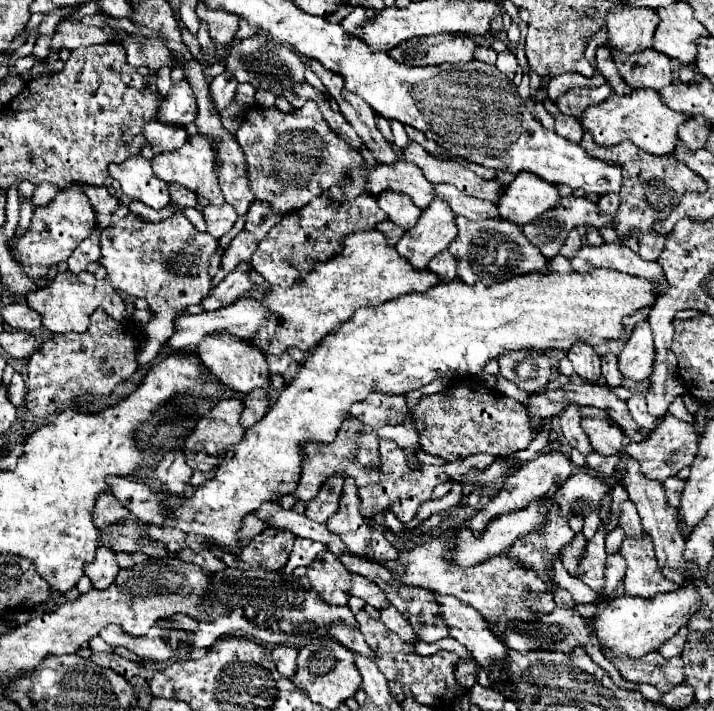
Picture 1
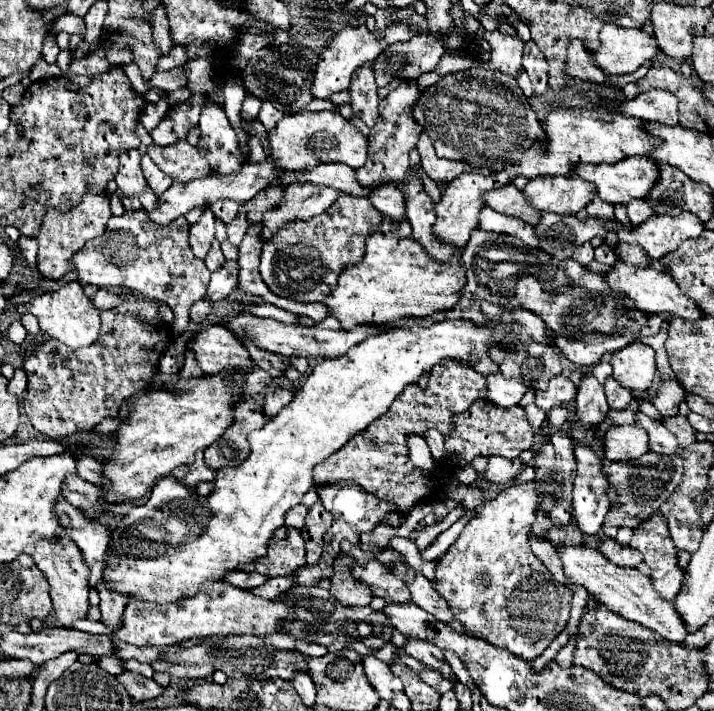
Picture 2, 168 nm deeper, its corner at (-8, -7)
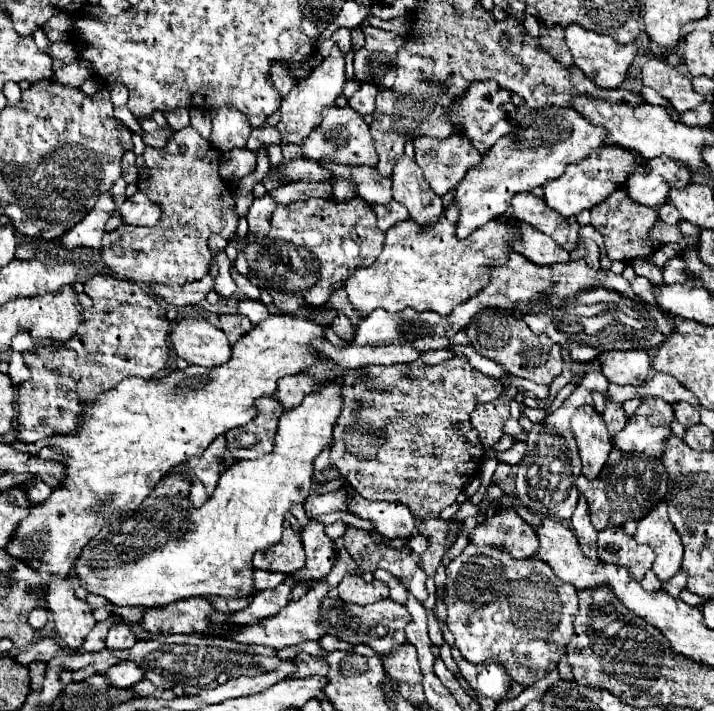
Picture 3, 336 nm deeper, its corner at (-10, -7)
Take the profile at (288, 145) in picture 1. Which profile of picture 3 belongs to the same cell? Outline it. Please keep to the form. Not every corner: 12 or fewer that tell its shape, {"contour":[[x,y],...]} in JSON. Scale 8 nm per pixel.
{"contour":[[324,107],[302,155],[376,165],[372,135],[350,107]]}

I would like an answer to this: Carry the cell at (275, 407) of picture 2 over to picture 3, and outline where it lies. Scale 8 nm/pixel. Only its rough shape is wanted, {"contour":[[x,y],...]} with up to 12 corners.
{"contour":[[306,373],[284,377],[274,399],[292,409],[316,383]]}

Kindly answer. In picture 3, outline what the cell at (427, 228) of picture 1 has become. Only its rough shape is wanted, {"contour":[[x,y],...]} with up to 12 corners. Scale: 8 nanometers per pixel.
{"contour":[[518,107],[516,135],[454,189],[458,239],[606,145],[570,107]]}

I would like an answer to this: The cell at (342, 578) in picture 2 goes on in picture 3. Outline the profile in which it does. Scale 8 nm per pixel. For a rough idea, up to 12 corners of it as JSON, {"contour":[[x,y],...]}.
{"contour":[[346,573],[338,585],[346,603],[370,605],[388,597],[388,585]]}

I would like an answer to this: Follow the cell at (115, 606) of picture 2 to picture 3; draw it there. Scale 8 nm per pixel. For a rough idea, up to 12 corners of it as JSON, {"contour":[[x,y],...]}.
{"contour":[[114,615],[106,649],[126,649],[136,643],[128,619]]}

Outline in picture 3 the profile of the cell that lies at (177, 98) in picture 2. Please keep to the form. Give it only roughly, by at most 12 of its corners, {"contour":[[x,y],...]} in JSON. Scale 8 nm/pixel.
{"contour":[[188,107],[164,111],[168,125],[182,129],[188,125]]}

